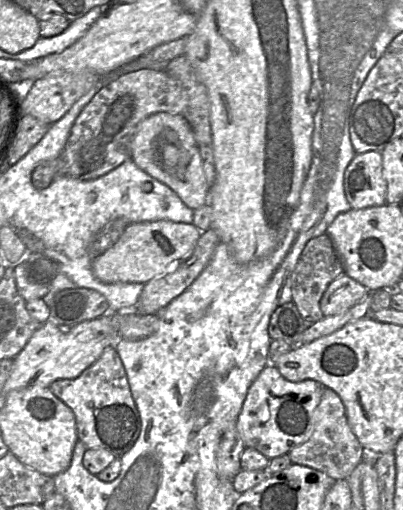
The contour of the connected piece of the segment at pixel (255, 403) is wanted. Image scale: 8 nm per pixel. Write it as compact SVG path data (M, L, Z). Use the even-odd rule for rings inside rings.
M269 363L250 385L236 421L236 429L245 447L254 448L271 460L307 442L314 431L315 410L323 389L312 379L288 381Z

